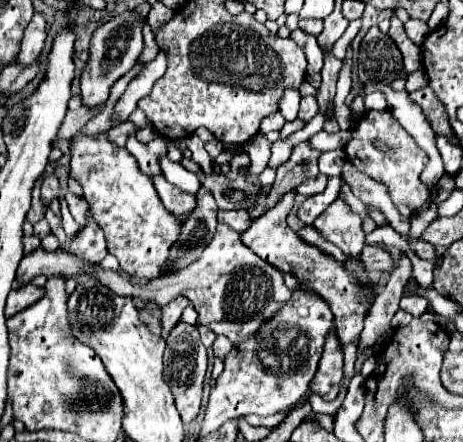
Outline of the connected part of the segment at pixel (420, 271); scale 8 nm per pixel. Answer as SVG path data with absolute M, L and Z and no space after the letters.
M407 251L407 255L413 263L413 277L417 277L417 281L423 287L431 287L431 283L433 283L433 265L429 261L423 261L417 255L413 255L413 251Z

